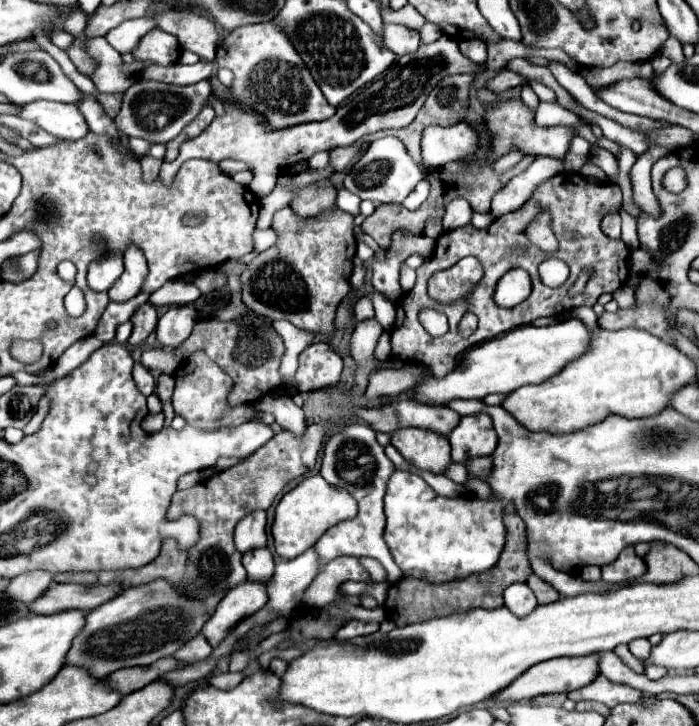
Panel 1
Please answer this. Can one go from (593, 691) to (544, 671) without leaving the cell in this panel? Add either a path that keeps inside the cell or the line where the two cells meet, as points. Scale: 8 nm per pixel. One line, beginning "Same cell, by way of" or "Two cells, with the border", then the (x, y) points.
Two cells, with the border (566, 693), (587, 686), (600, 673)

